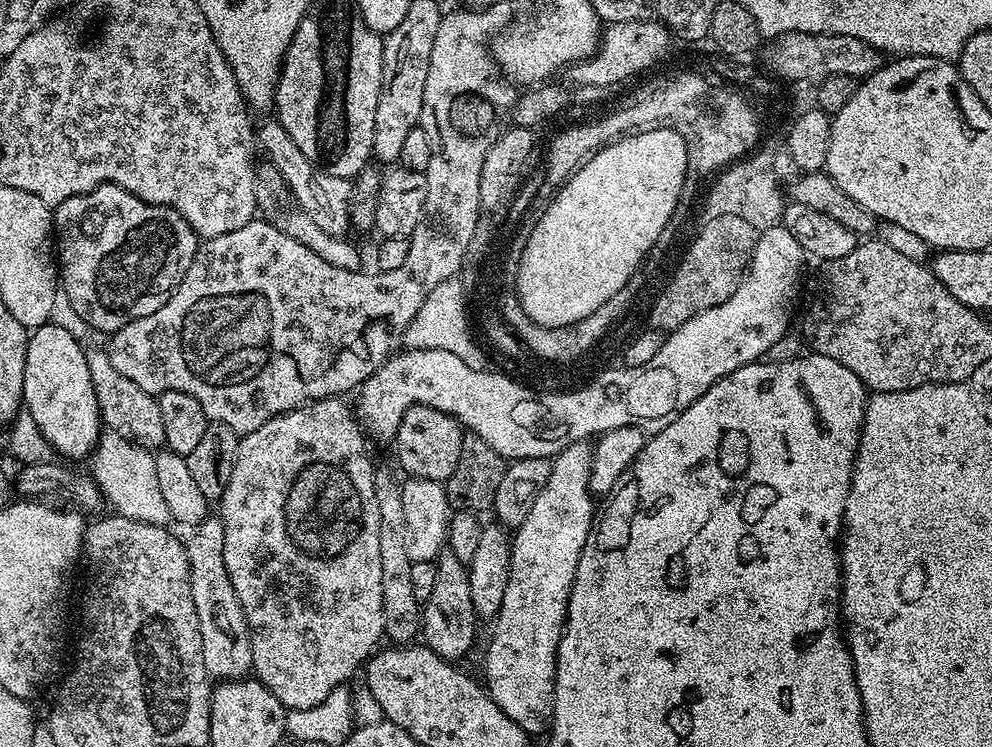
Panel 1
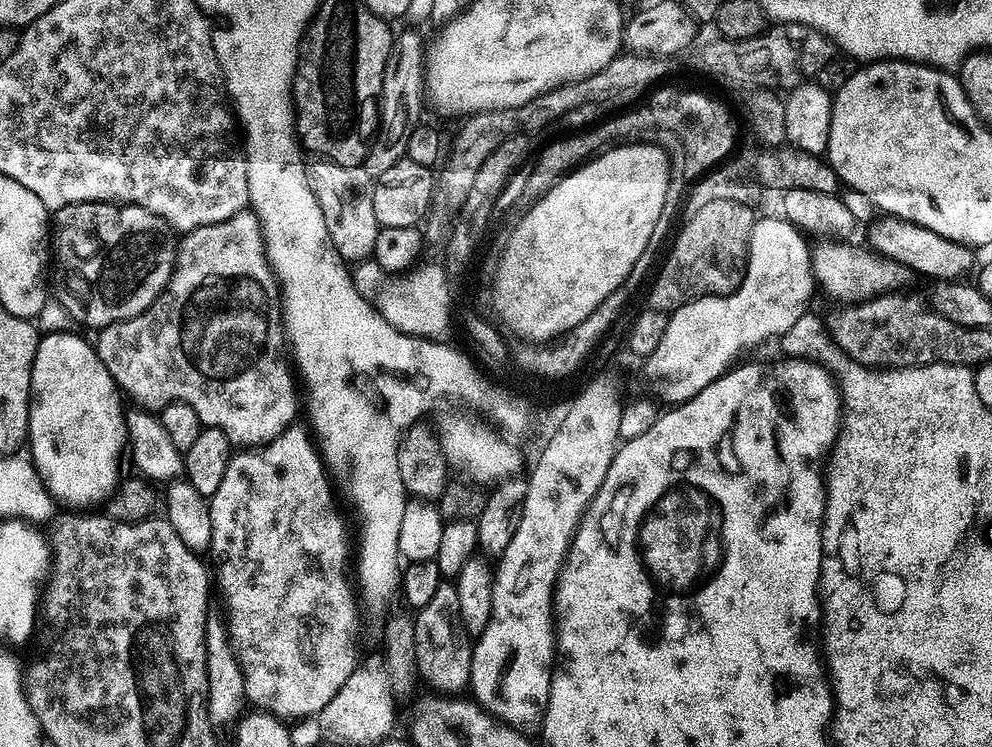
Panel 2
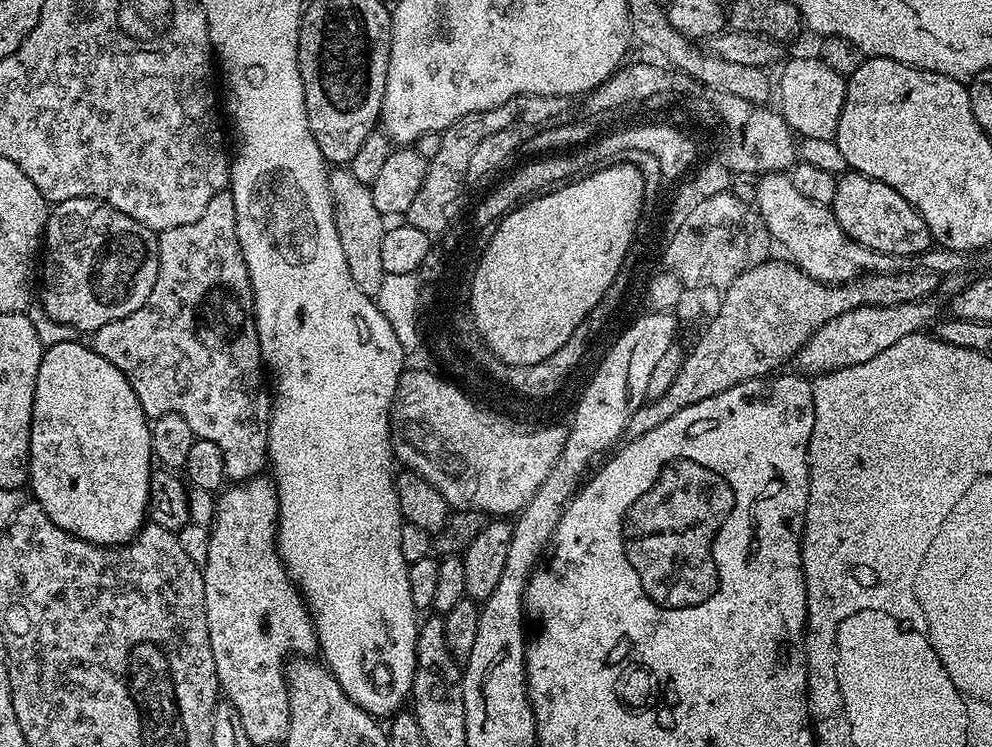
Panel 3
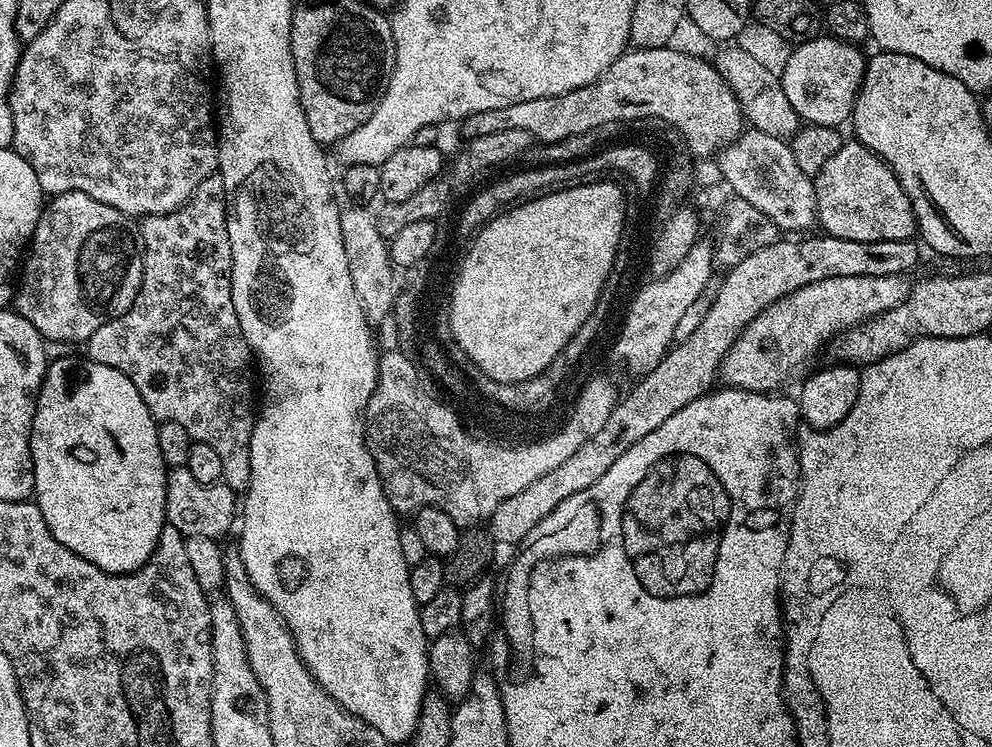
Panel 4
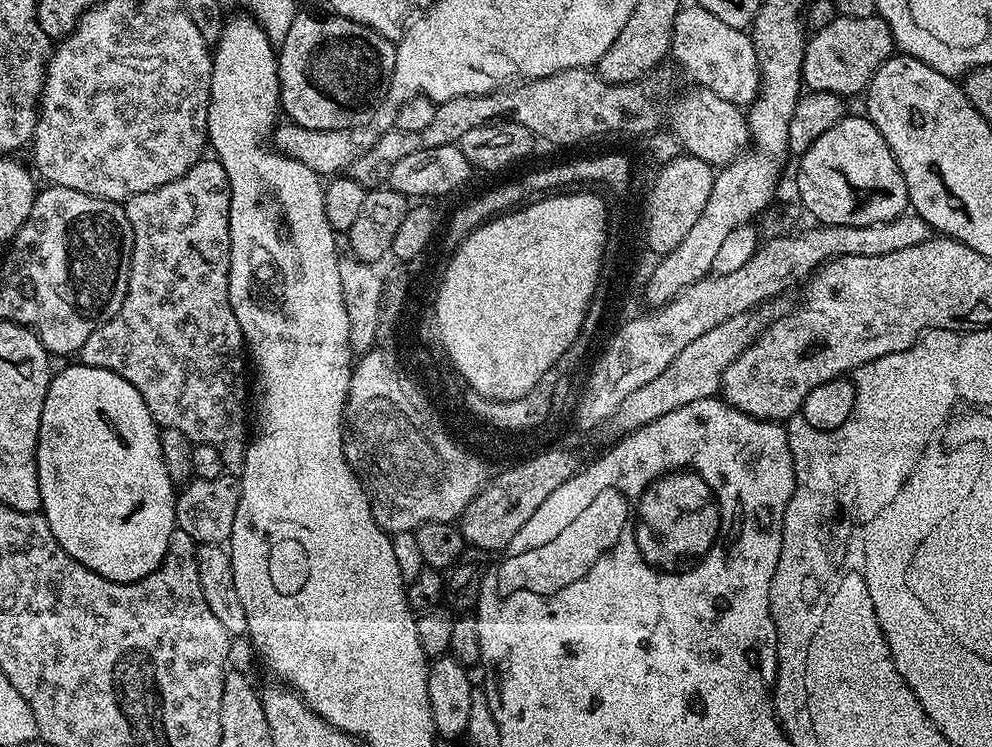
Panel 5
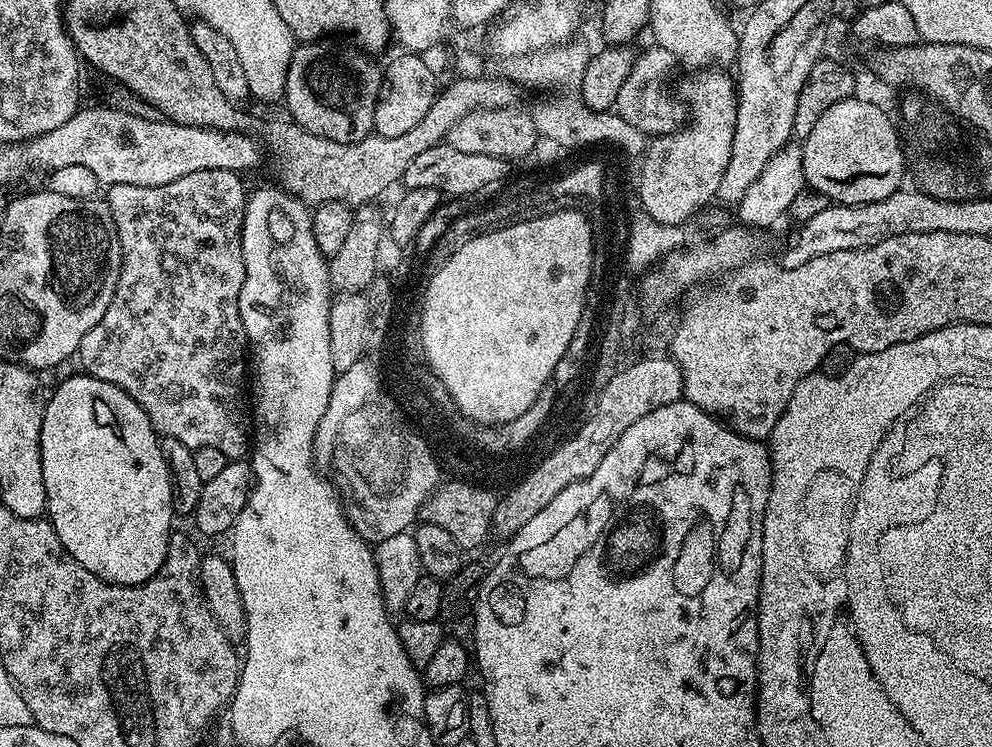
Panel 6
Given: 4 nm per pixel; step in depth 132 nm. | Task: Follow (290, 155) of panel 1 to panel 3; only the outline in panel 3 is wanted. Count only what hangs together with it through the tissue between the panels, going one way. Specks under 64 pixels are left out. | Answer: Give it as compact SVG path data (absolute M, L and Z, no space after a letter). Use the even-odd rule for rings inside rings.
M333 167L328 173L328 185L334 210L334 222L338 230L338 242L342 242L342 254L346 254L346 266L350 266L350 278L354 278L354 286L358 286L362 294L374 298L386 275L382 270L382 238L386 231L386 218L380 213L378 206L374 206L374 194L371 187L358 182L358 178L354 178L354 174L347 167Z

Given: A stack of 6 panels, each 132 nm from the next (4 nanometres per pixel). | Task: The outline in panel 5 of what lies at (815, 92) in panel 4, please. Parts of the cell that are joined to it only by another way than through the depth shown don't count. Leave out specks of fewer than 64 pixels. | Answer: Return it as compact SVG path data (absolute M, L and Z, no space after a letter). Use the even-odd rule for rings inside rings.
M838 15L836 20L813 31L804 45L802 62L803 87L810 92L829 92L851 98L865 91L872 76L894 54L892 31L886 21L875 15L850 18Z

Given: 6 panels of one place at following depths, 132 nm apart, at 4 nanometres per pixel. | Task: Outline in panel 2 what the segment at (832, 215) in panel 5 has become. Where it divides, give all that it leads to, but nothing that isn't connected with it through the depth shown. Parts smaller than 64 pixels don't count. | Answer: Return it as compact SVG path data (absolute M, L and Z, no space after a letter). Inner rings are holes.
M884 214L879 218L873 219L866 228L871 251L904 264L913 273L936 276L932 278L956 278L961 275L959 272L964 272L971 266L973 249L969 245L955 244L953 240L942 238L942 234L934 234L934 230L923 228L909 220L899 220L896 216Z

